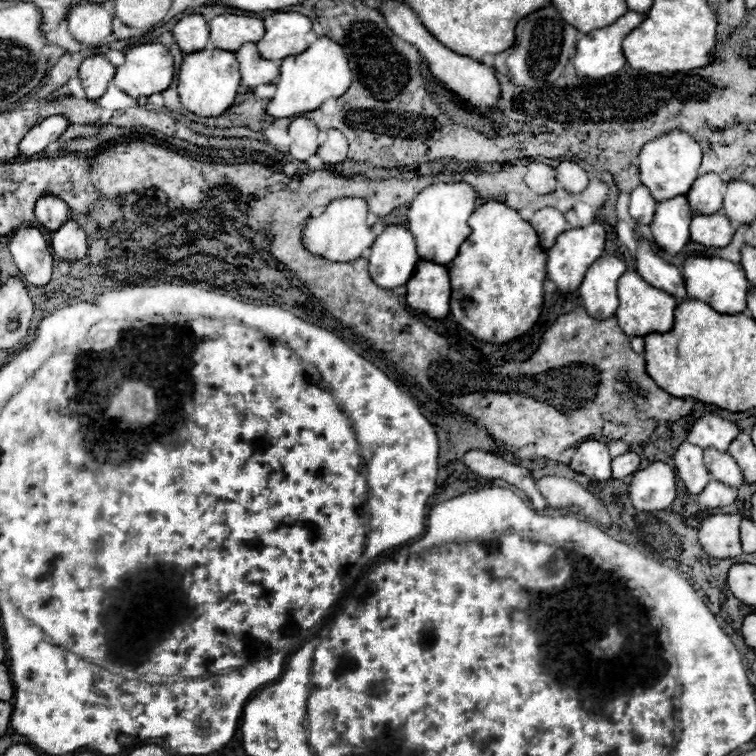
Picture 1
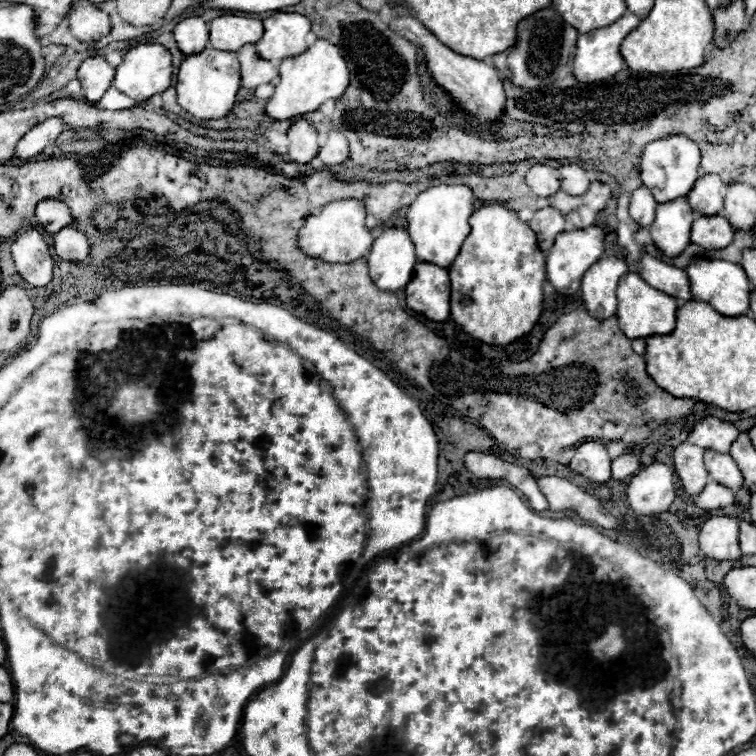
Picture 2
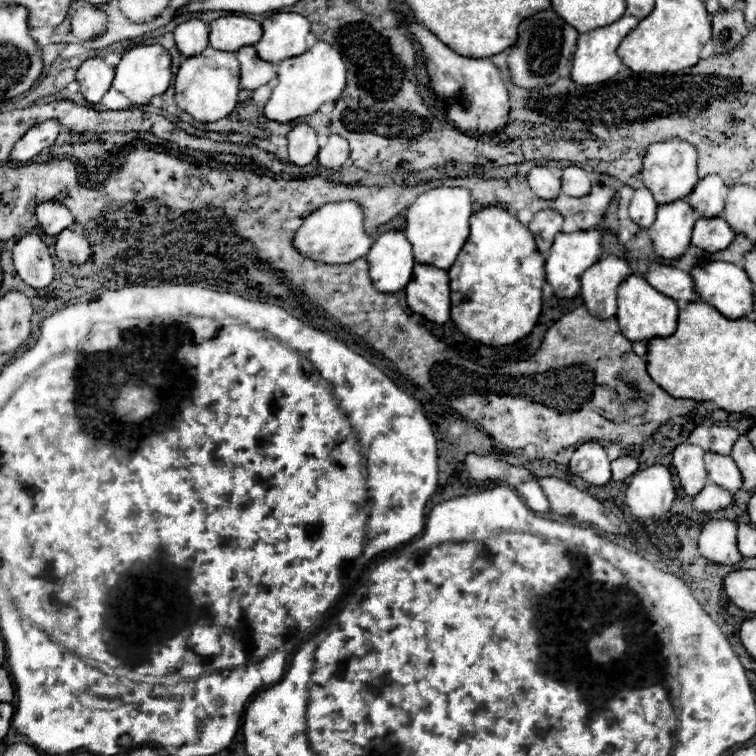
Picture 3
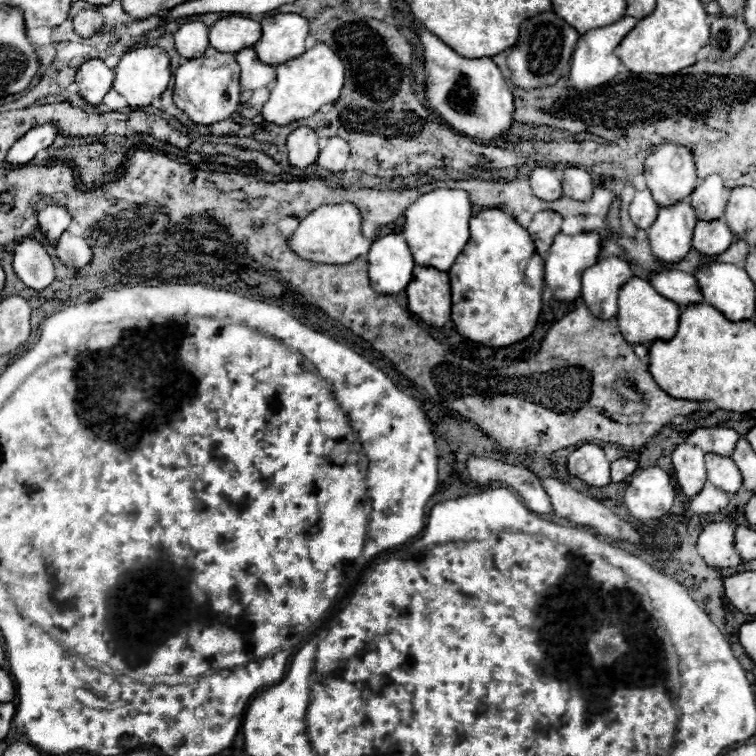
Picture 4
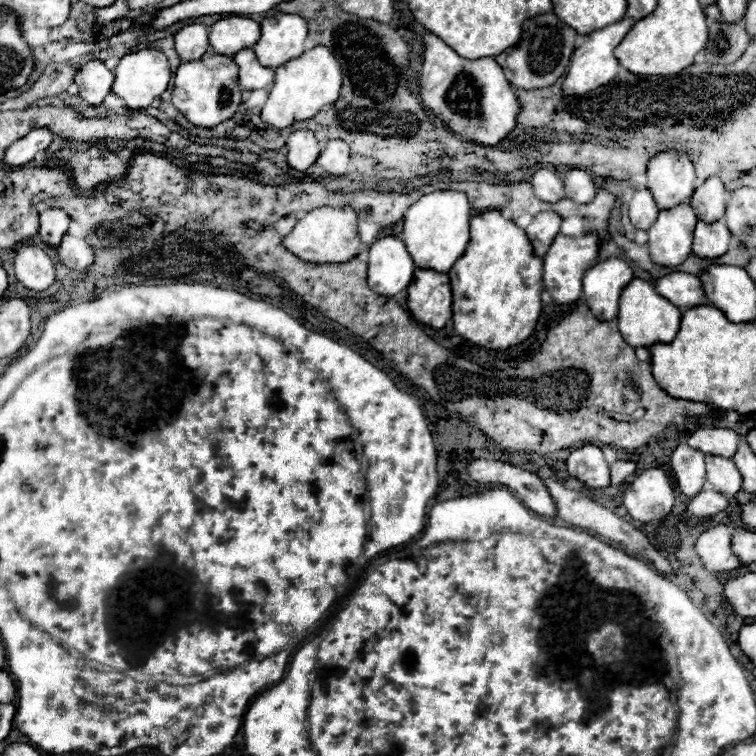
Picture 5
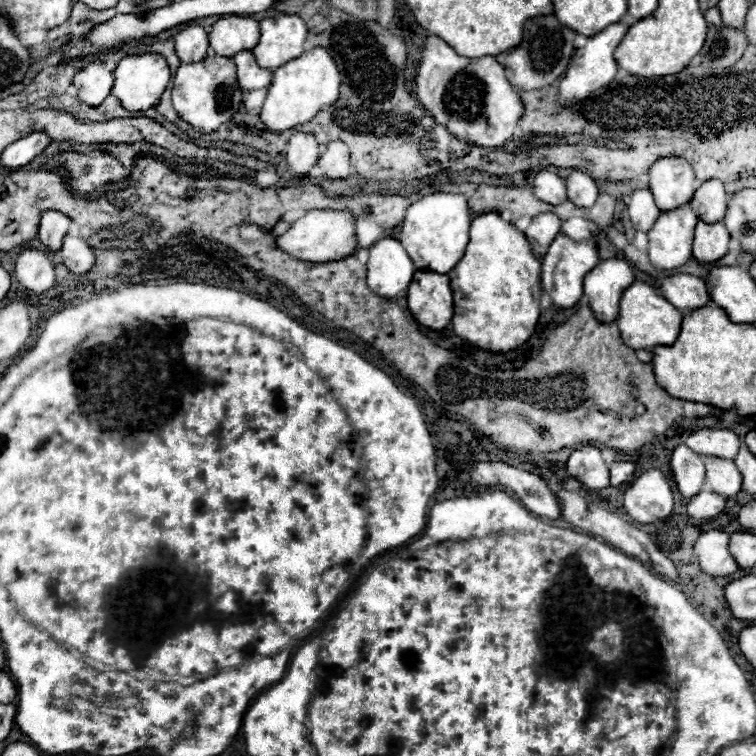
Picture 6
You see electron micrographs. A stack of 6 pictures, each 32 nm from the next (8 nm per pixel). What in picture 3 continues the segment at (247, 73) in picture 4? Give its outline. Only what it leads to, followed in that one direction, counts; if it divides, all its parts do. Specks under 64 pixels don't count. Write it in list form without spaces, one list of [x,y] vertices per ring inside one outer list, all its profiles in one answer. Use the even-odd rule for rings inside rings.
[[[246,46],[238,50],[236,58],[240,62],[240,86],[244,90],[256,90],[276,80],[276,66],[260,60],[254,46]]]

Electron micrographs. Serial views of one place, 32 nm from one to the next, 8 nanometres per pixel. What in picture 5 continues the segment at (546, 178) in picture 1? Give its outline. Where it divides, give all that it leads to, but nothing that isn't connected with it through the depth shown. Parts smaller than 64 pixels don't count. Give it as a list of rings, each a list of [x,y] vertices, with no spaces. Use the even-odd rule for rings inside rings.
[[[540,168],[536,170],[536,174],[532,176],[532,188],[534,188],[534,194],[542,200],[542,202],[560,202],[566,198],[566,192],[564,192],[564,182],[562,178],[556,174],[556,172],[550,172],[546,168]]]

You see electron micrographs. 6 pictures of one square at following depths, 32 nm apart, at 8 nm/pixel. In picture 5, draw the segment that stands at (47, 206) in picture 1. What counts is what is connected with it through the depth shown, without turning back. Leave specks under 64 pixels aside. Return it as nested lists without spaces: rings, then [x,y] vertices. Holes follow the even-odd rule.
[[[48,208],[40,214],[40,240],[50,248],[58,248],[70,226],[70,216],[58,208]]]

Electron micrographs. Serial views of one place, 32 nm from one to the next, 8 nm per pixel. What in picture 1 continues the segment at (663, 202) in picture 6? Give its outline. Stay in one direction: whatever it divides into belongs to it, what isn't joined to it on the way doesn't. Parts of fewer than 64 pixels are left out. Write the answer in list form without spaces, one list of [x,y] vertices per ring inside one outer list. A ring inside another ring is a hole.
[[[672,130],[656,140],[650,140],[644,144],[640,156],[638,156],[638,170],[640,170],[640,180],[646,188],[650,188],[654,200],[670,200],[674,196],[684,196],[694,180],[698,178],[698,168],[702,160],[702,148],[690,138],[690,134]]]

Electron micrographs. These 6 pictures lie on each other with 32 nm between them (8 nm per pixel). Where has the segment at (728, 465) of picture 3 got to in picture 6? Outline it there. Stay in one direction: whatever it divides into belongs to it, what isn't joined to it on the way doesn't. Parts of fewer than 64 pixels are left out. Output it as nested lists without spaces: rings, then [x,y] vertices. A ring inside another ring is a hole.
[[[706,458],[706,486],[724,496],[724,498],[732,498],[740,492],[742,486],[742,474],[736,468],[736,464],[732,460],[724,460],[724,458]]]

